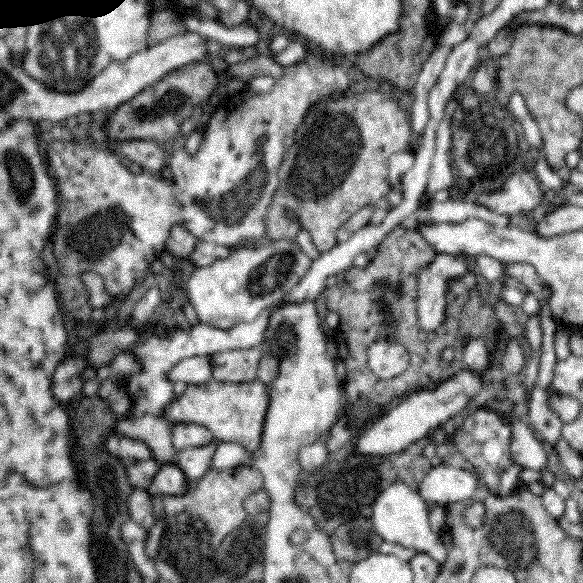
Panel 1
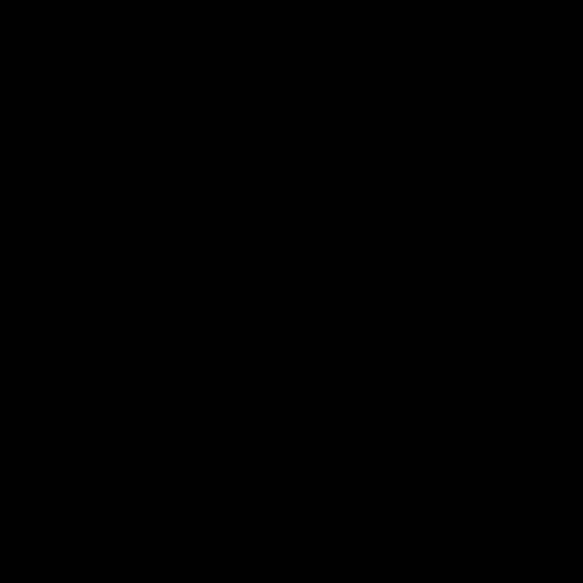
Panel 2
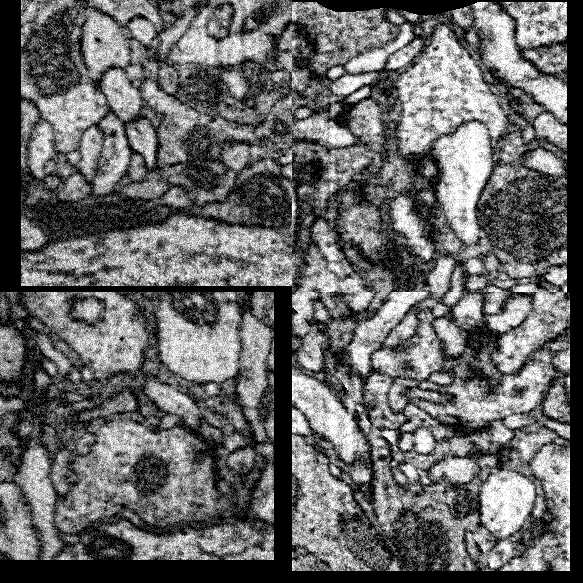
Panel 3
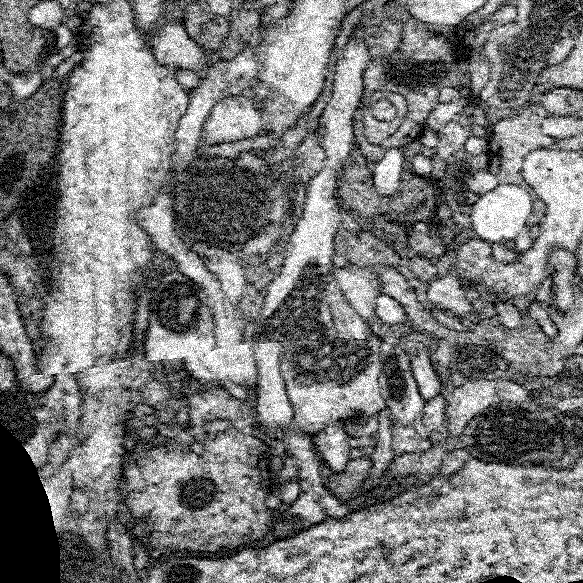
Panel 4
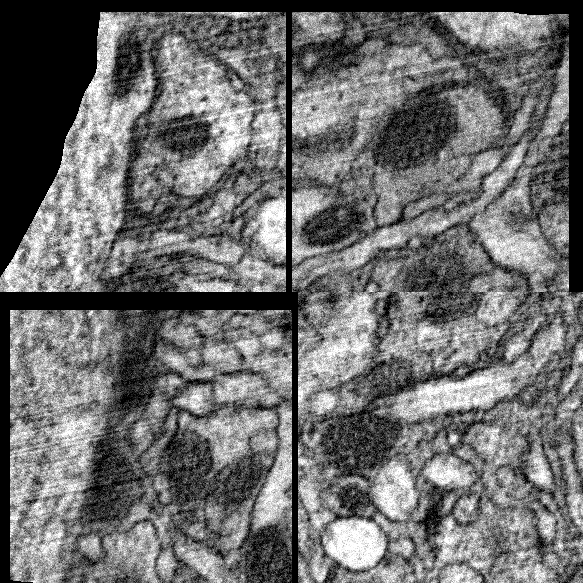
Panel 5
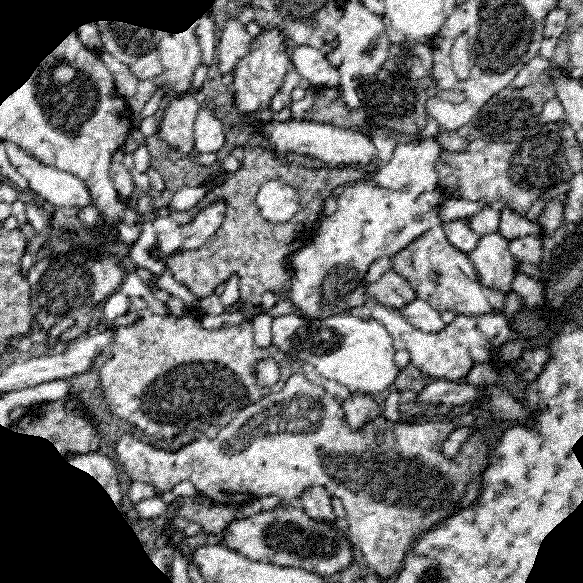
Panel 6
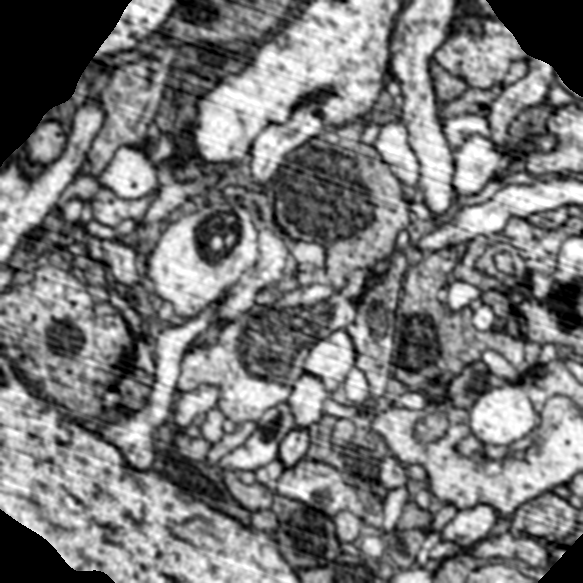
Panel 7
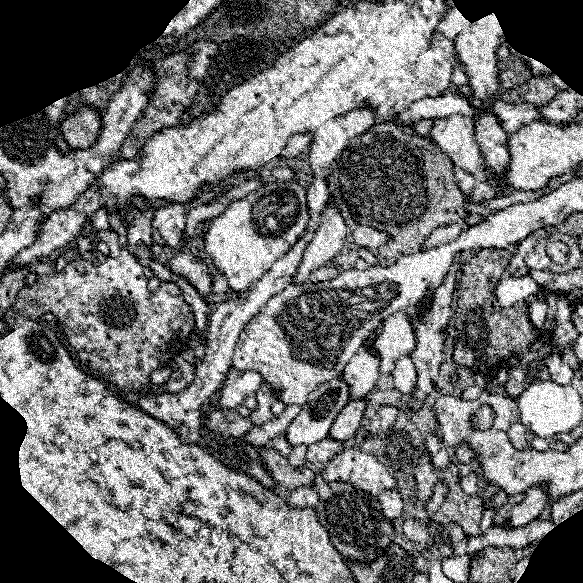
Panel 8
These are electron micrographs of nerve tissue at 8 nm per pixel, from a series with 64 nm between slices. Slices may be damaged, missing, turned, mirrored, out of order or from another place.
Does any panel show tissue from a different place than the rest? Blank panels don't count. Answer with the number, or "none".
none

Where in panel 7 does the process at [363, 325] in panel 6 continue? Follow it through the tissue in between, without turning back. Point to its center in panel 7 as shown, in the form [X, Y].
[191, 265]

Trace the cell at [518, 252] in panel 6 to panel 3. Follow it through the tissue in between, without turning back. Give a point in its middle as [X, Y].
[137, 172]

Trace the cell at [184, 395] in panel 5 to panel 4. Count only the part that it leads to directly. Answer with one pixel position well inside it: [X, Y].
[429, 383]

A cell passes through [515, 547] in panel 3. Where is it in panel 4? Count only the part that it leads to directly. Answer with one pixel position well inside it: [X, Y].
[501, 252]

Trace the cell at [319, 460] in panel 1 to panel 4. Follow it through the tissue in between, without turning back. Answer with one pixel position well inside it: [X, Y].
[387, 309]

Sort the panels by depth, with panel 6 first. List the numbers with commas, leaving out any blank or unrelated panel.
6, 1, 5, 3, 7, 8, 4

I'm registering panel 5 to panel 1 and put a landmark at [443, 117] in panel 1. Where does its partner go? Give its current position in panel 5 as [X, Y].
[540, 133]

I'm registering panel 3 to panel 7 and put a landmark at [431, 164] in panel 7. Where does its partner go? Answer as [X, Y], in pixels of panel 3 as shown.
[305, 399]

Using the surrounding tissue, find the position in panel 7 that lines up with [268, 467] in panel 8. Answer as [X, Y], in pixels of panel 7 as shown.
[223, 487]

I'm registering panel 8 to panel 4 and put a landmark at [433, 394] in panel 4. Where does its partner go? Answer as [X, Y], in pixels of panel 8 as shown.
[339, 436]

